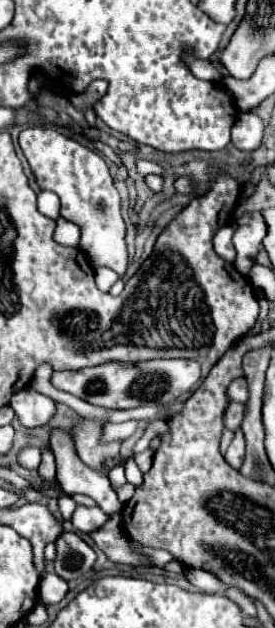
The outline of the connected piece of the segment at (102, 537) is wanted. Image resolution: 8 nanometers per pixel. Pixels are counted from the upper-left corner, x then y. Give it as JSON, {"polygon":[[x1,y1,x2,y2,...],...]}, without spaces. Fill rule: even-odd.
{"polygon":[[115,513,113,517,107,519,107,523,103,527,99,527,97,531,91,531,89,537,95,541,95,545,107,555,109,561,113,563,127,563,127,565,149,565,149,561,139,555,133,553,127,545,127,535,123,533,121,527,121,515]]}

